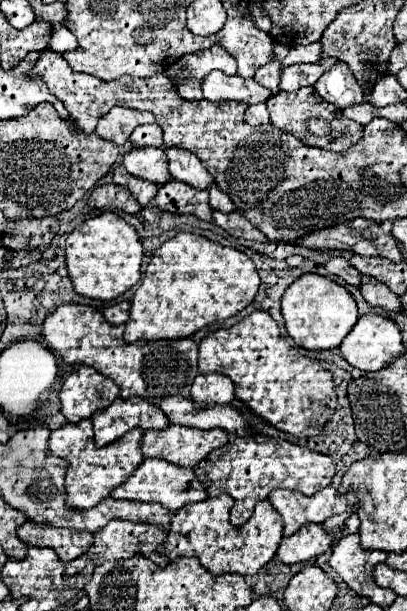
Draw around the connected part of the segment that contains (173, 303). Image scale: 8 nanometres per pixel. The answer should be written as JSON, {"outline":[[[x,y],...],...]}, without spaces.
{"outline":[[[178,233],[174,239],[162,243],[156,249],[156,253],[146,269],[146,275],[132,297],[130,319],[126,321],[124,341],[134,343],[134,341],[192,337],[202,327],[206,327],[214,321],[224,321],[228,317],[234,317],[238,311],[248,307],[256,297],[258,285],[260,285],[258,271],[246,253],[236,251],[232,247],[222,247],[222,245],[212,243],[210,239],[194,235],[194,233]]]}

